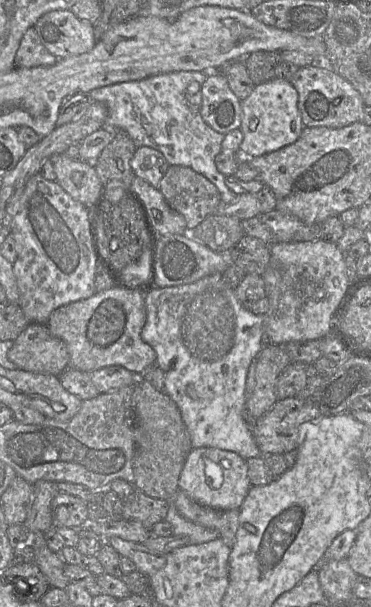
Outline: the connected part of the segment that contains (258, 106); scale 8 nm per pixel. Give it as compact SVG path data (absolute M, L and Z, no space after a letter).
M275 79L256 85L241 106L243 140L239 152L246 157L258 157L288 146L300 137L304 129L298 92L288 80Z

